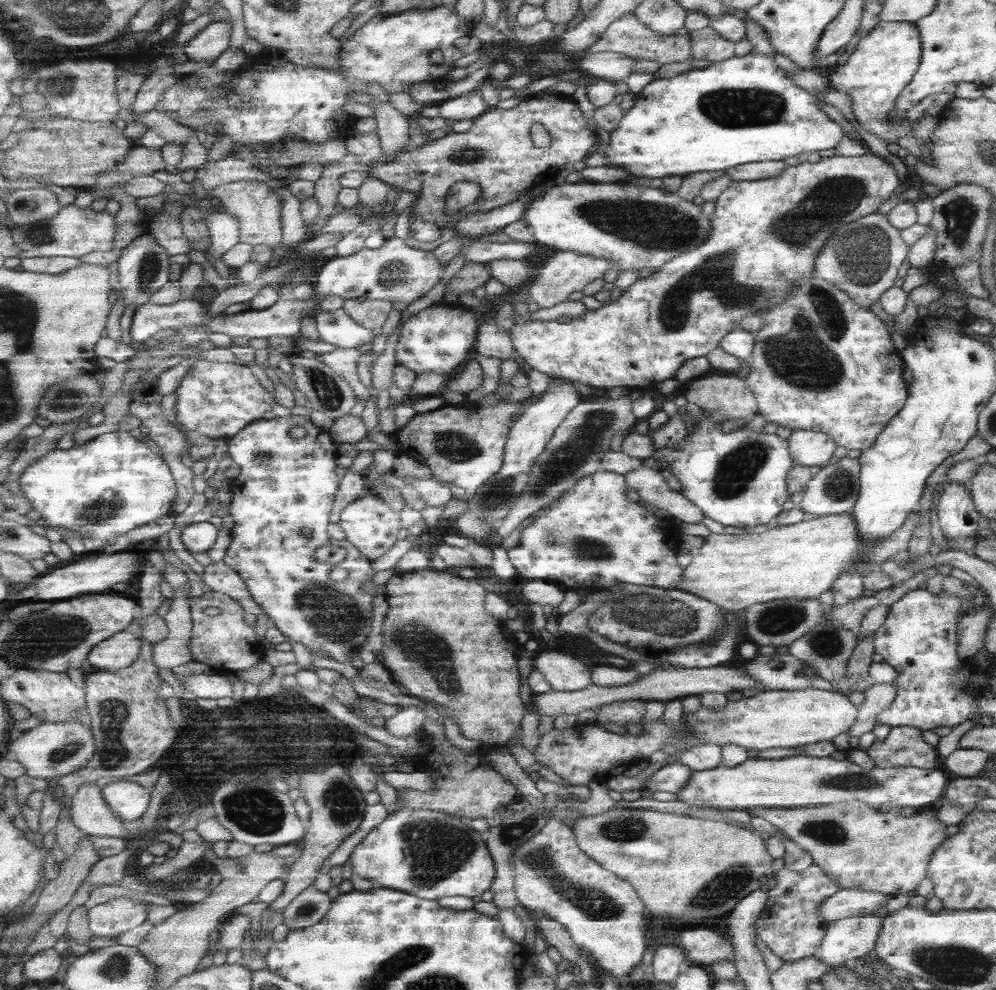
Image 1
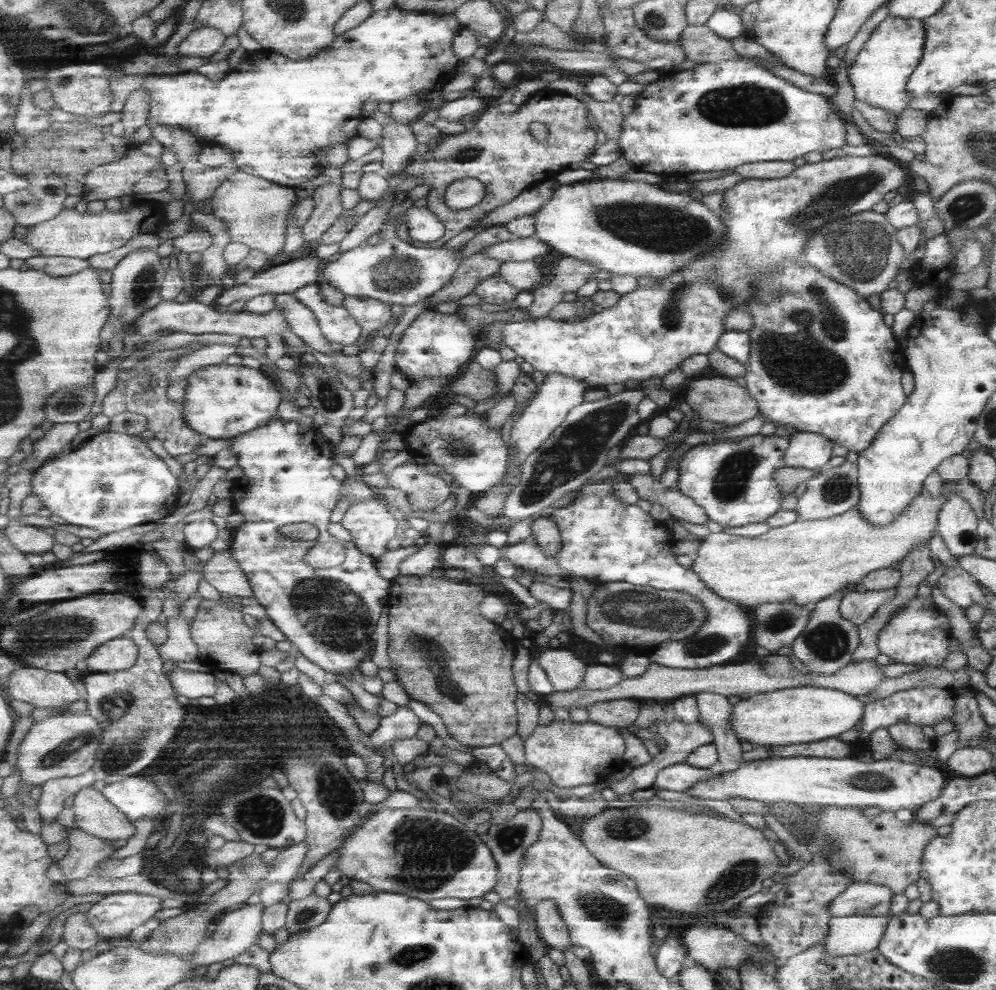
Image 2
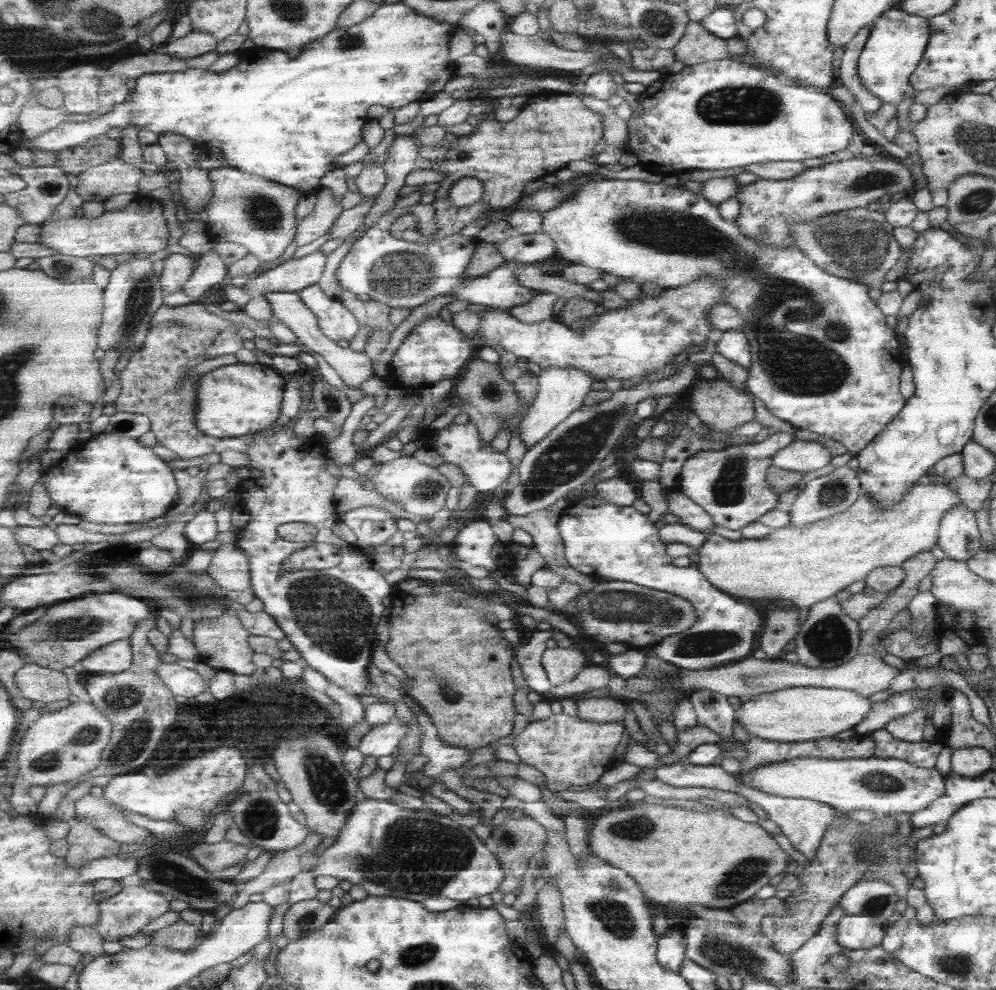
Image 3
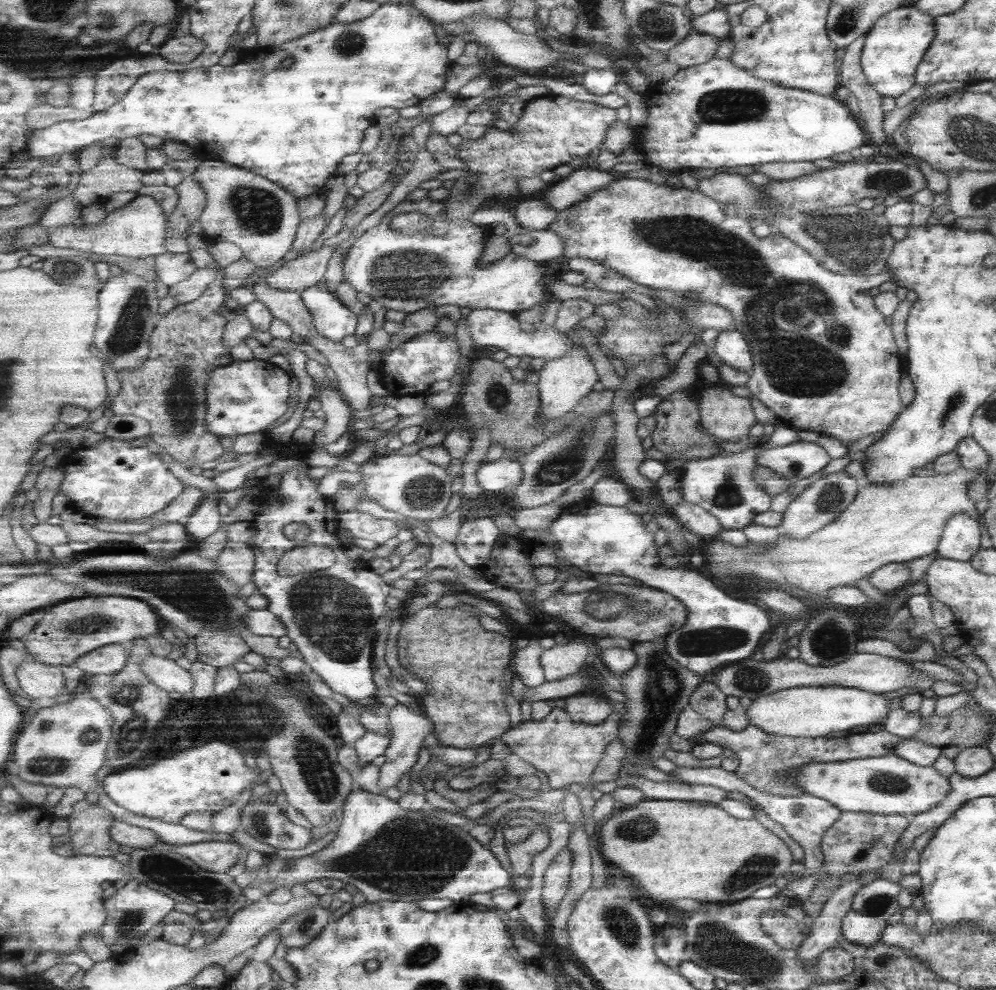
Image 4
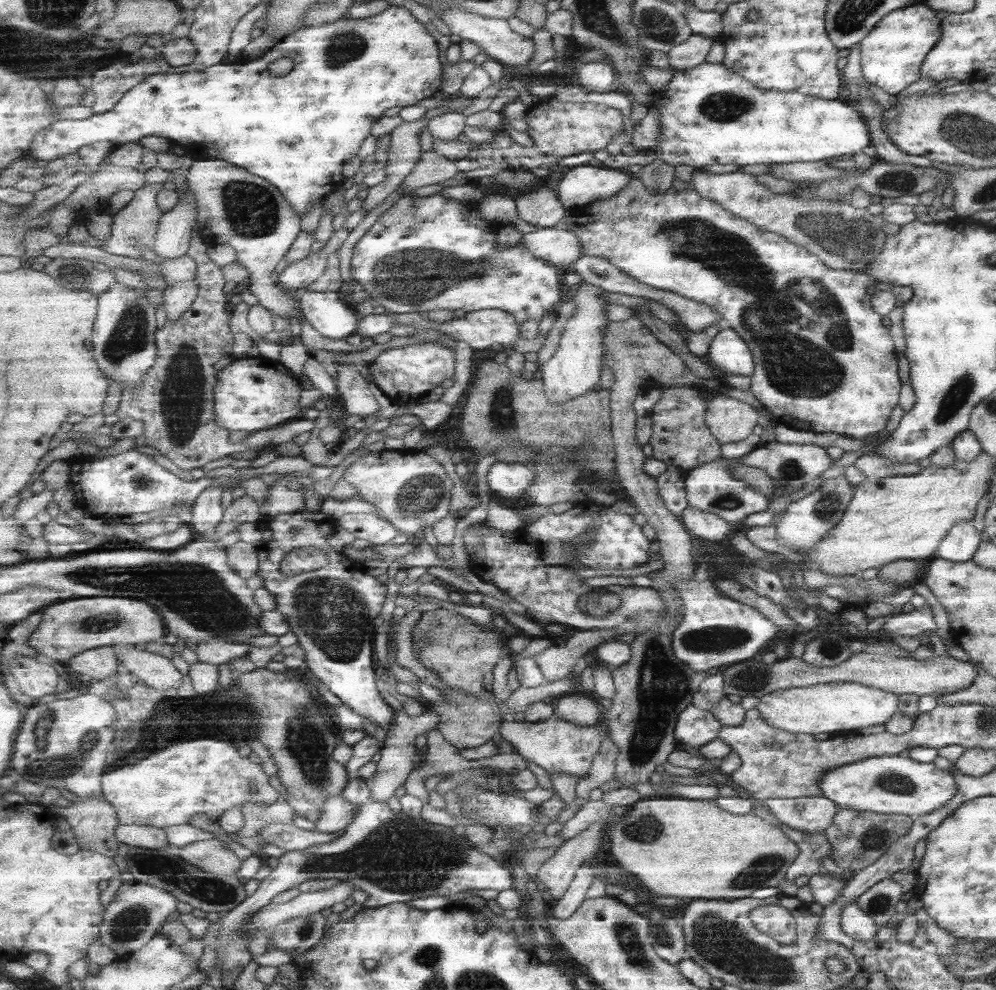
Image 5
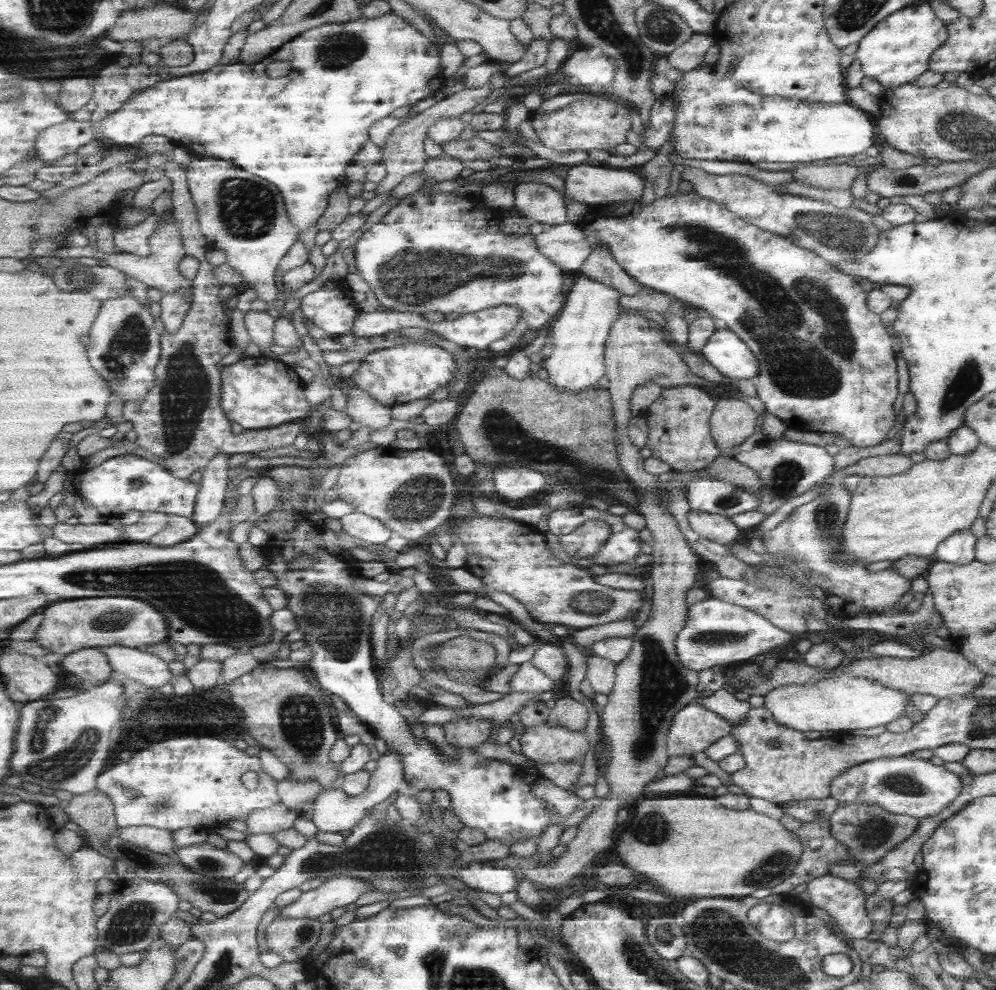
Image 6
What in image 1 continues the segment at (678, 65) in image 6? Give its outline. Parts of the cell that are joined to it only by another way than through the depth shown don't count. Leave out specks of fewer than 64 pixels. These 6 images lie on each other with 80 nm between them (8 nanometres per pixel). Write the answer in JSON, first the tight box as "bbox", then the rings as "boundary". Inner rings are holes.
{"bbox":[688,25,734,62],"boundary":[[[709,25],[688,31],[690,60],[720,62],[734,57],[734,42],[720,37]]]}

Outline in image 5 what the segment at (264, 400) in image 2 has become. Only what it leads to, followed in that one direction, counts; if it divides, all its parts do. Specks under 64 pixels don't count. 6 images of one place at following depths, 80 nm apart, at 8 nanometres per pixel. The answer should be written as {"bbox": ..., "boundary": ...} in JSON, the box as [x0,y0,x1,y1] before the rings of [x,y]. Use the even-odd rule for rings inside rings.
{"bbox":[215,356,303,432],"boundary":[[[261,356],[240,358],[219,370],[215,387],[216,421],[230,431],[255,432],[286,424],[303,416],[299,380],[280,360]]]}

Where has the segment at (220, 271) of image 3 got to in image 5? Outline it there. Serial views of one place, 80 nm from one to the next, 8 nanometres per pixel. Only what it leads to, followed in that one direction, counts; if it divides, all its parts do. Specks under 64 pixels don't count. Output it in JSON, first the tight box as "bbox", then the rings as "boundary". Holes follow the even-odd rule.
{"bbox":[162,278,198,322],"boundary":[[[196,278],[167,286],[162,294],[167,321],[177,322],[180,320],[192,308],[198,292]]]}

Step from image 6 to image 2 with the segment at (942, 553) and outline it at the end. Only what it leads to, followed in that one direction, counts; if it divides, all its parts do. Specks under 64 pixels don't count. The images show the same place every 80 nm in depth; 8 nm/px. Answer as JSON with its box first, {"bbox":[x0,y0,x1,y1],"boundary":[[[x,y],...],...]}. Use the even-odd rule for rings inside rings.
{"bbox":[936,494,977,557],"boundary":[[[947,494],[936,516],[936,530],[953,557],[972,555],[976,547],[977,517],[965,500]]]}

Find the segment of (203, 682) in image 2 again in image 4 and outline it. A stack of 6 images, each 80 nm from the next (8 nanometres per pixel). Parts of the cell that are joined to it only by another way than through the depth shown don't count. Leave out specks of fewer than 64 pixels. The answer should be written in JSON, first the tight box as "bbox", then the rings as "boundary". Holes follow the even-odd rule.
{"bbox":[143,655,195,693],"boundary":[[[149,655],[143,662],[143,671],[149,681],[167,692],[183,693],[195,686],[191,670],[185,670],[169,658]]]}

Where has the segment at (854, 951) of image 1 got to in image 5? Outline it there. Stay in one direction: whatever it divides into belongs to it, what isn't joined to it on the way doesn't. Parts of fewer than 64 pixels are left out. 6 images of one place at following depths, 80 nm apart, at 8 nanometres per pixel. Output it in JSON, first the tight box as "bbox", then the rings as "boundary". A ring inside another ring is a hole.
{"bbox":[839,899,877,940],"boundary":[[[856,899],[841,907],[839,924],[843,934],[853,940],[872,940],[877,930],[874,920],[859,908]]]}

